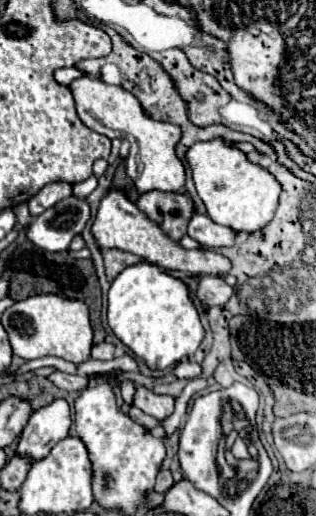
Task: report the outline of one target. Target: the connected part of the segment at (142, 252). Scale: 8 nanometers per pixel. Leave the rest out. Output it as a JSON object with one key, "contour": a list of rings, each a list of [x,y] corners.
{"contour":[[[111,190],[99,204],[99,210],[97,210],[97,216],[93,220],[93,226],[91,226],[91,234],[97,242],[97,246],[101,250],[123,250],[123,252],[131,252],[135,256],[139,256],[141,260],[149,262],[149,264],[155,264],[167,272],[171,270],[179,270],[179,272],[189,272],[189,274],[195,274],[195,276],[205,276],[205,274],[211,274],[211,276],[223,276],[231,270],[231,262],[213,252],[213,250],[203,250],[203,248],[197,248],[197,250],[185,250],[181,248],[177,242],[173,242],[171,238],[167,238],[161,228],[151,222],[133,202],[129,202],[129,198],[119,192],[119,190]]]}

